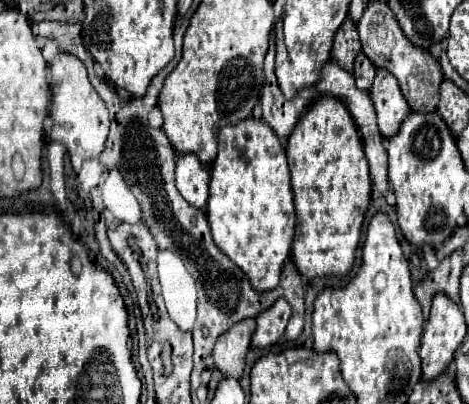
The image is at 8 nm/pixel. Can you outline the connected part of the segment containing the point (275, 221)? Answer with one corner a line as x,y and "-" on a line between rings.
255,117
239,121
237,125
223,127
217,135
217,141
219,151
211,165
209,201
205,209
213,241
249,277
251,285
257,291
271,291
279,283
283,261
289,257
291,241
295,235
295,209
285,149
273,129
265,121

